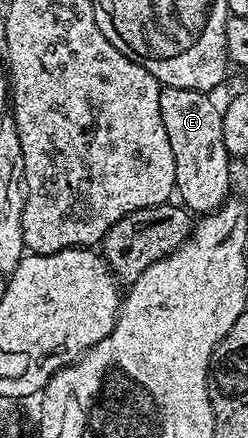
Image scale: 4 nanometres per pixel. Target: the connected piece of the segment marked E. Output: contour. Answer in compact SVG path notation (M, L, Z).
M162 86L160 92L160 116L164 120L164 132L168 132L168 144L172 144L172 156L176 160L176 194L181 205L198 216L218 210L231 193L232 159L224 148L222 110L210 98L213 97L207 91L192 88Z

